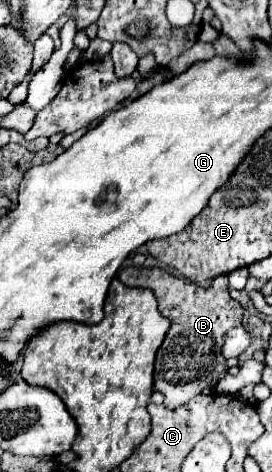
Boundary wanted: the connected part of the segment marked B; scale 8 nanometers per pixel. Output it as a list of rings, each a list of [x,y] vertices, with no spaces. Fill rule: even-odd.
[[[127,266],[119,272],[119,280],[127,286],[141,286],[141,288],[151,288],[157,296],[159,302],[159,310],[163,316],[167,316],[171,320],[171,330],[167,332],[161,348],[157,350],[157,360],[155,360],[155,390],[159,390],[165,396],[165,406],[167,408],[179,408],[183,406],[187,400],[195,398],[197,394],[203,392],[203,388],[215,386],[225,374],[227,374],[227,360],[221,354],[223,348],[223,340],[227,336],[227,330],[235,328],[241,324],[241,314],[243,314],[243,306],[233,300],[229,296],[228,275],[217,277],[208,288],[197,286],[193,282],[187,282],[183,278],[171,276],[169,272],[157,268],[157,266]]]

